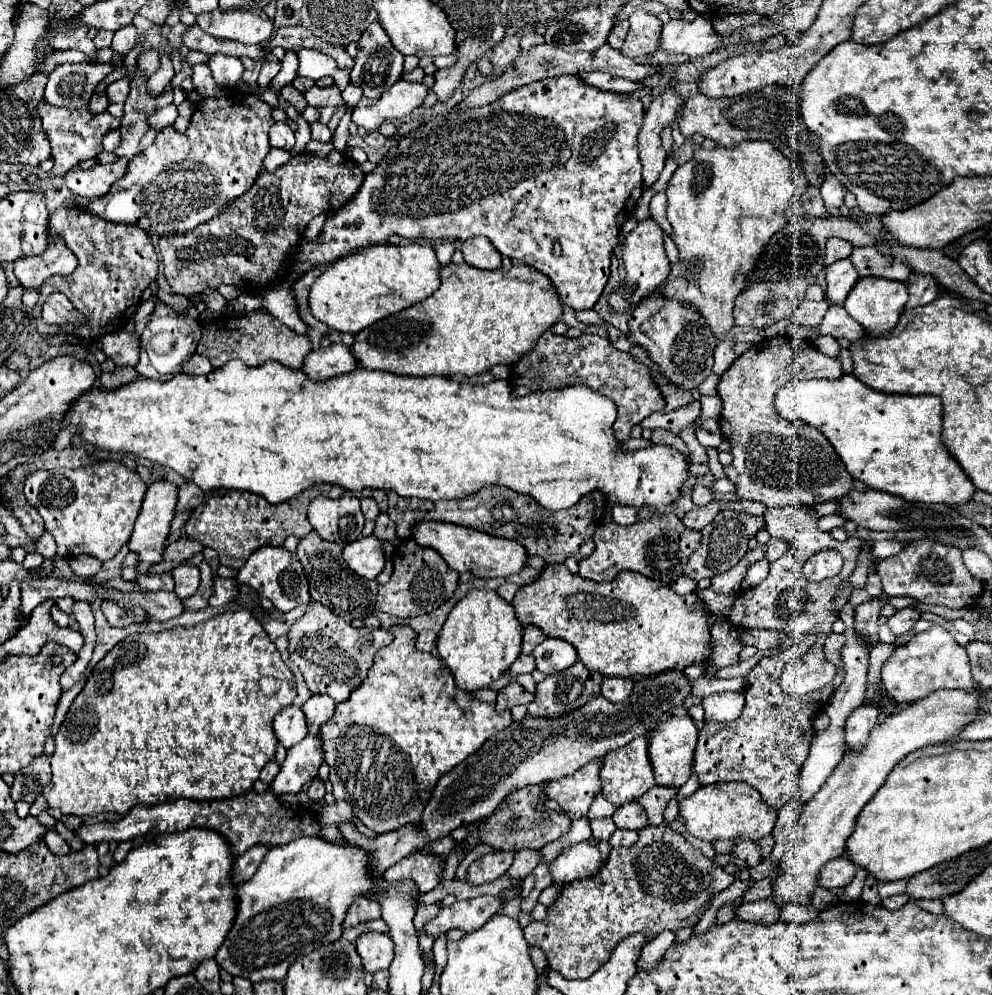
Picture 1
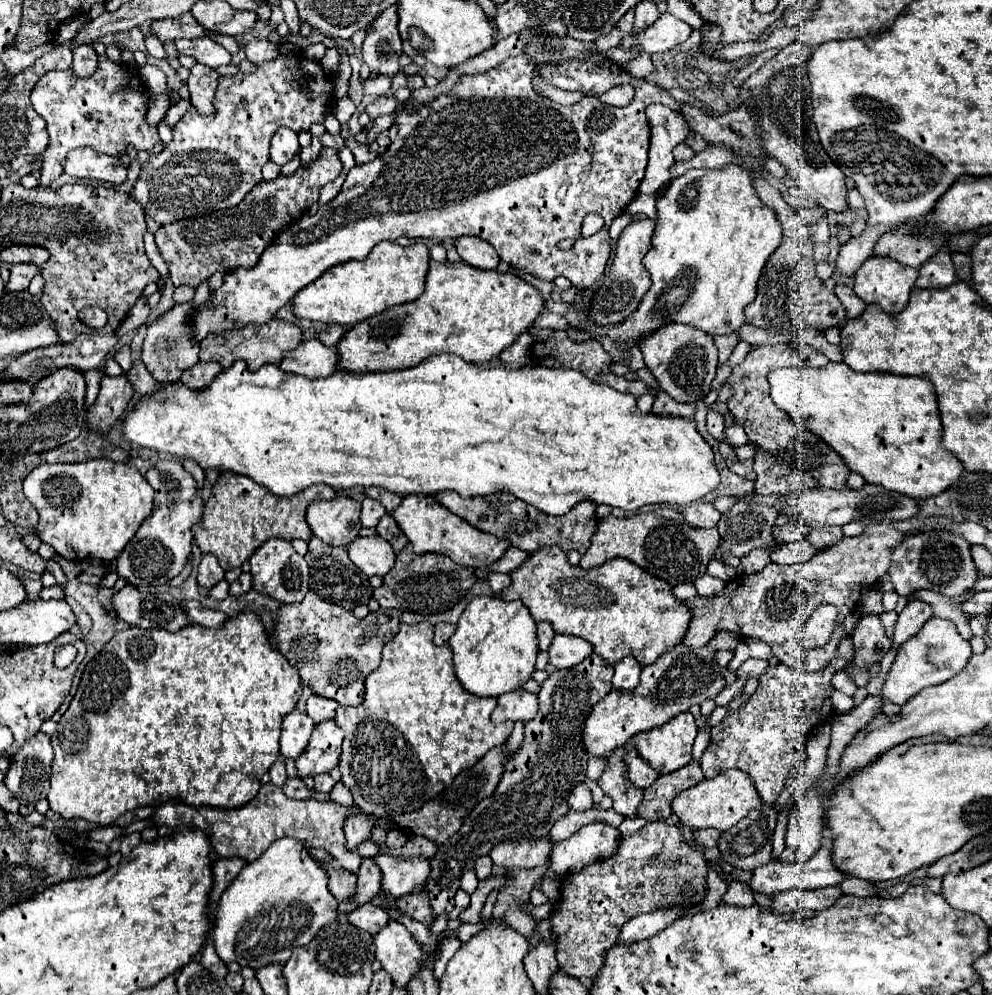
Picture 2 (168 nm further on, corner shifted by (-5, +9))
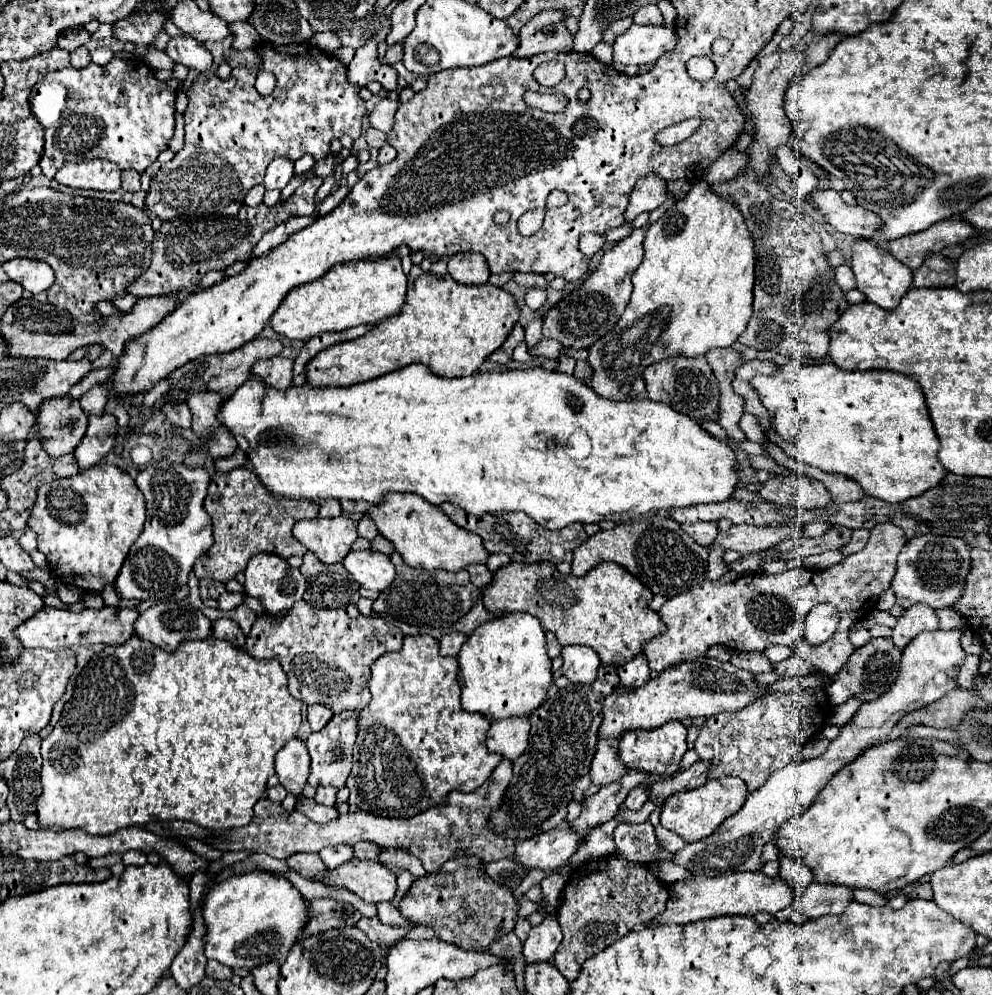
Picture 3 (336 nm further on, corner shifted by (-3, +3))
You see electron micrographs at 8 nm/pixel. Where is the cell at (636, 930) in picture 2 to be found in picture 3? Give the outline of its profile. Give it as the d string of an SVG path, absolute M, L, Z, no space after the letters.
M761 870L757 872L733 872L723 876L697 876L683 882L675 882L669 888L671 898L667 910L655 920L655 924L691 924L717 916L755 916L757 912L779 912L793 900L791 888L781 878L769 878Z

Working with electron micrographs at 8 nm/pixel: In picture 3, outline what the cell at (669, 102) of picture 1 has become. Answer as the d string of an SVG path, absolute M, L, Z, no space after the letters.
M643 176L637 180L629 206L625 210L625 222L633 222L641 212L651 212L667 200L667 184L657 176Z

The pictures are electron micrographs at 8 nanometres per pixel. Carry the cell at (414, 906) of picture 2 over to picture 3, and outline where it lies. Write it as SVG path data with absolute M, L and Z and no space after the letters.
M457 868L455 872L425 874L415 880L401 900L399 912L421 926L431 926L435 936L465 950L487 950L493 942L513 932L517 902L513 894L493 882L479 868Z

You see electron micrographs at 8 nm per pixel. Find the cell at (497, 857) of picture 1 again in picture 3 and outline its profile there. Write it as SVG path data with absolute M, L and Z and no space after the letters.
M557 826L537 838L525 840L517 844L515 860L527 868L541 868L545 872L553 872L555 868L569 862L571 854L577 852L581 836L569 826Z

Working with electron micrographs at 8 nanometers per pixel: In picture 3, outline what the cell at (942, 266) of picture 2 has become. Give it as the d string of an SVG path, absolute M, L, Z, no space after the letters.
M929 254L913 278L917 288L945 288L955 286L955 268L941 254Z

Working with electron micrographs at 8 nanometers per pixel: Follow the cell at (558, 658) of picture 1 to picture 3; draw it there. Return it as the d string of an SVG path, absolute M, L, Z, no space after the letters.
M565 646L563 648L563 676L575 684L593 684L597 680L597 670L601 666L595 650L587 646Z

